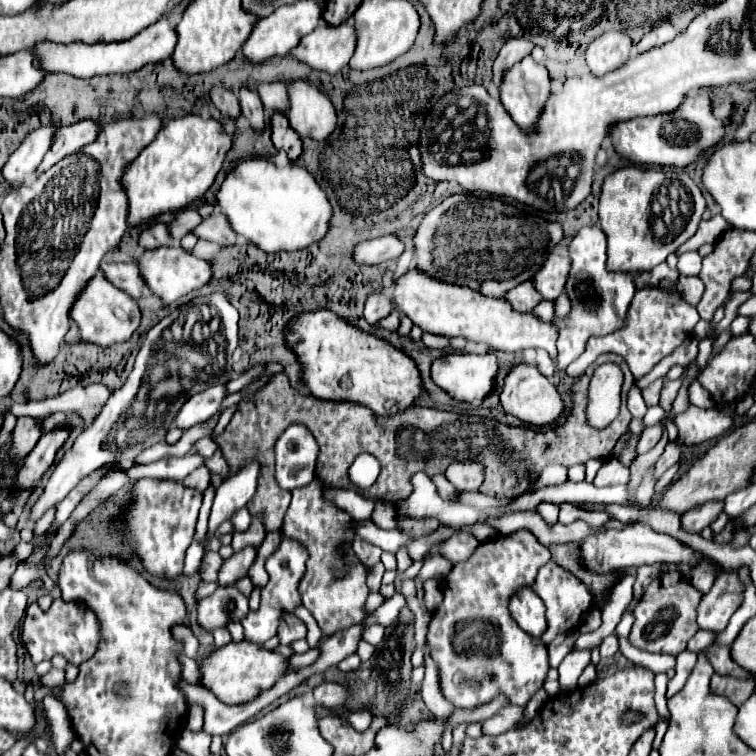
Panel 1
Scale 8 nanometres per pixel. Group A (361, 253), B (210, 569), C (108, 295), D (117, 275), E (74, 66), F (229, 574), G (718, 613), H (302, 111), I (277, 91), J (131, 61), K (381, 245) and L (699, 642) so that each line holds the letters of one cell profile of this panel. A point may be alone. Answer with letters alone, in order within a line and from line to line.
A K
B
C
D
E J
F
G
H
I
L

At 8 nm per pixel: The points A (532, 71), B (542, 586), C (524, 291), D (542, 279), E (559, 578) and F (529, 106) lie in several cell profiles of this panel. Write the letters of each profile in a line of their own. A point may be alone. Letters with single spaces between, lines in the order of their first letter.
A F
B E
C
D

